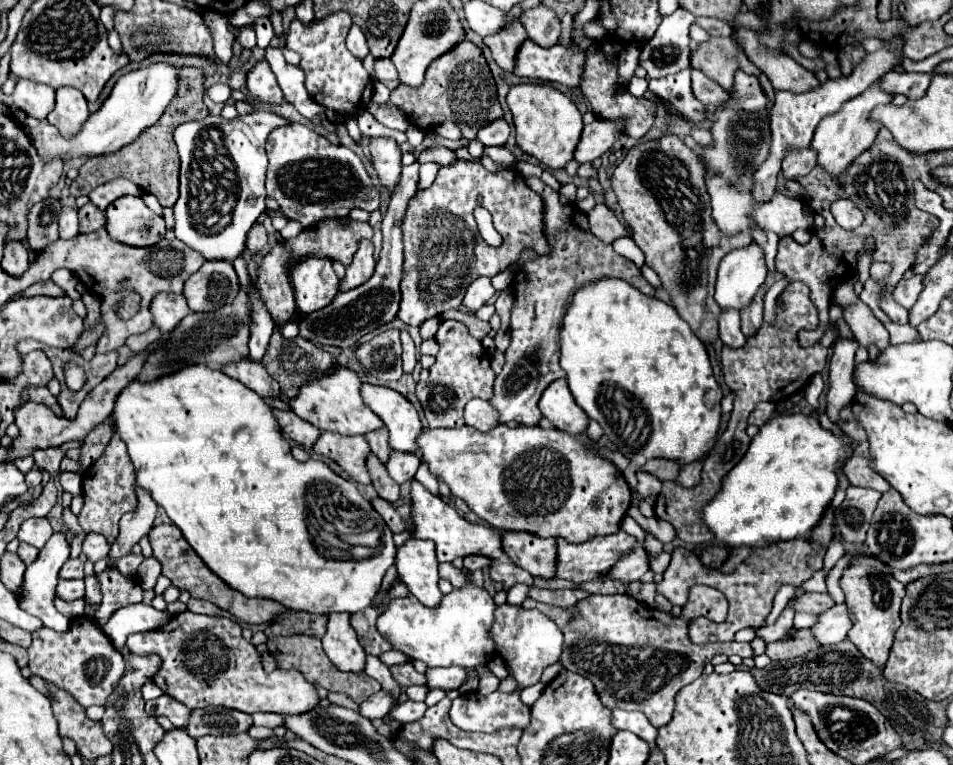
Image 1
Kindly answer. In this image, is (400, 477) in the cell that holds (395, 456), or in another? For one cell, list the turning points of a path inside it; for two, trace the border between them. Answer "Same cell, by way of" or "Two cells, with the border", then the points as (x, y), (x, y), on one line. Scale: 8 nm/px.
Same cell, by way of (396, 467)

